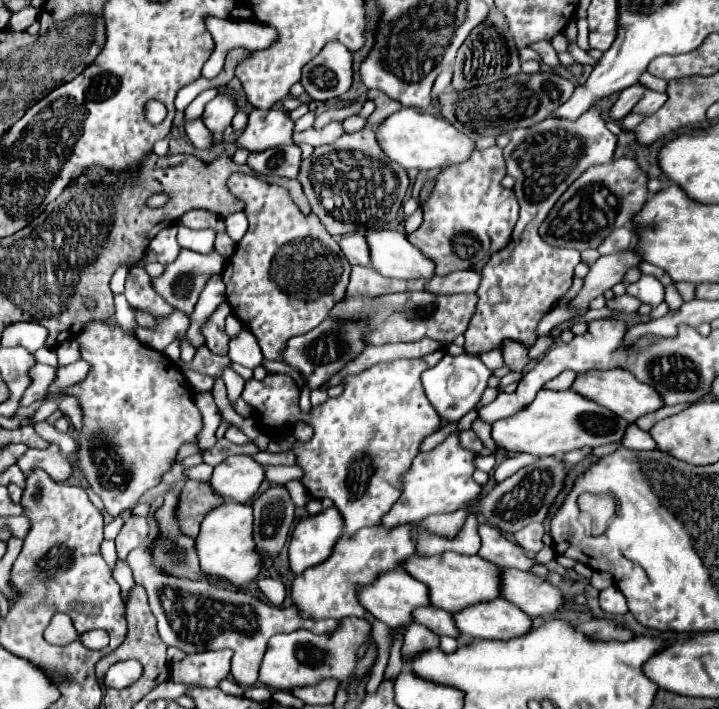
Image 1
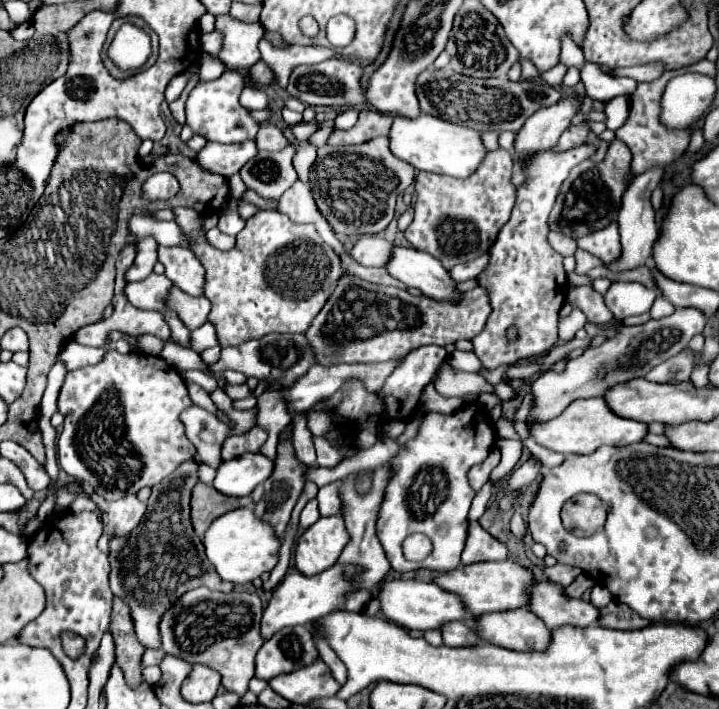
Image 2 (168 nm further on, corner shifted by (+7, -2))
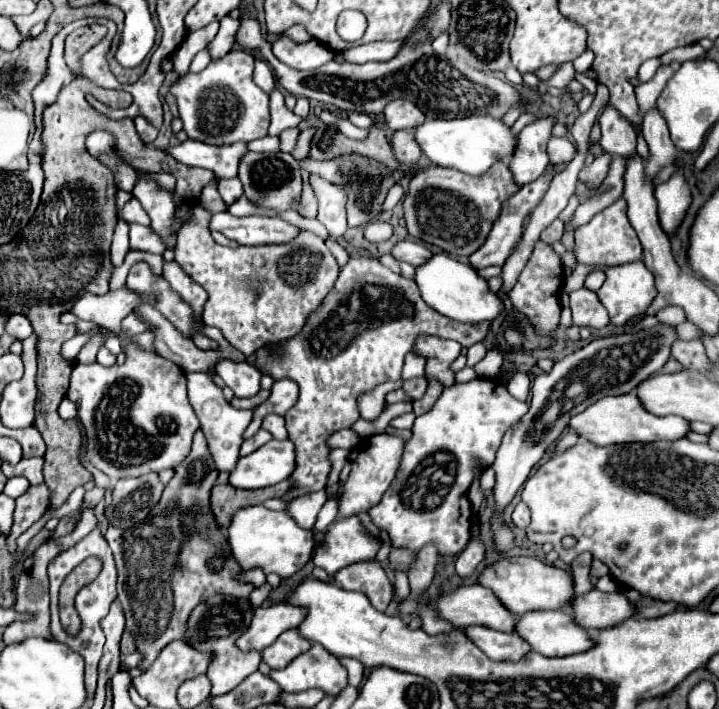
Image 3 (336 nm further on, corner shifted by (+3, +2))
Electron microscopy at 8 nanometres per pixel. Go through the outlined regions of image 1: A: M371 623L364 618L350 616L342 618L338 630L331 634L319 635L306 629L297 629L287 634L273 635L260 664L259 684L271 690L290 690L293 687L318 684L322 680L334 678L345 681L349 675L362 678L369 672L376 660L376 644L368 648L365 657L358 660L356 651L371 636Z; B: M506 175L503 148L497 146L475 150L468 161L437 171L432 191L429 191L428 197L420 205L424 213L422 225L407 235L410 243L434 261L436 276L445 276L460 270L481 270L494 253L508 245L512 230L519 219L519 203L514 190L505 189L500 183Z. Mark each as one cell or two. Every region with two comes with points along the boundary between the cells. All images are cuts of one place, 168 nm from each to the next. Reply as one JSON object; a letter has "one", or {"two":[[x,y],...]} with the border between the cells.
{"A":"one","B":"one"}

